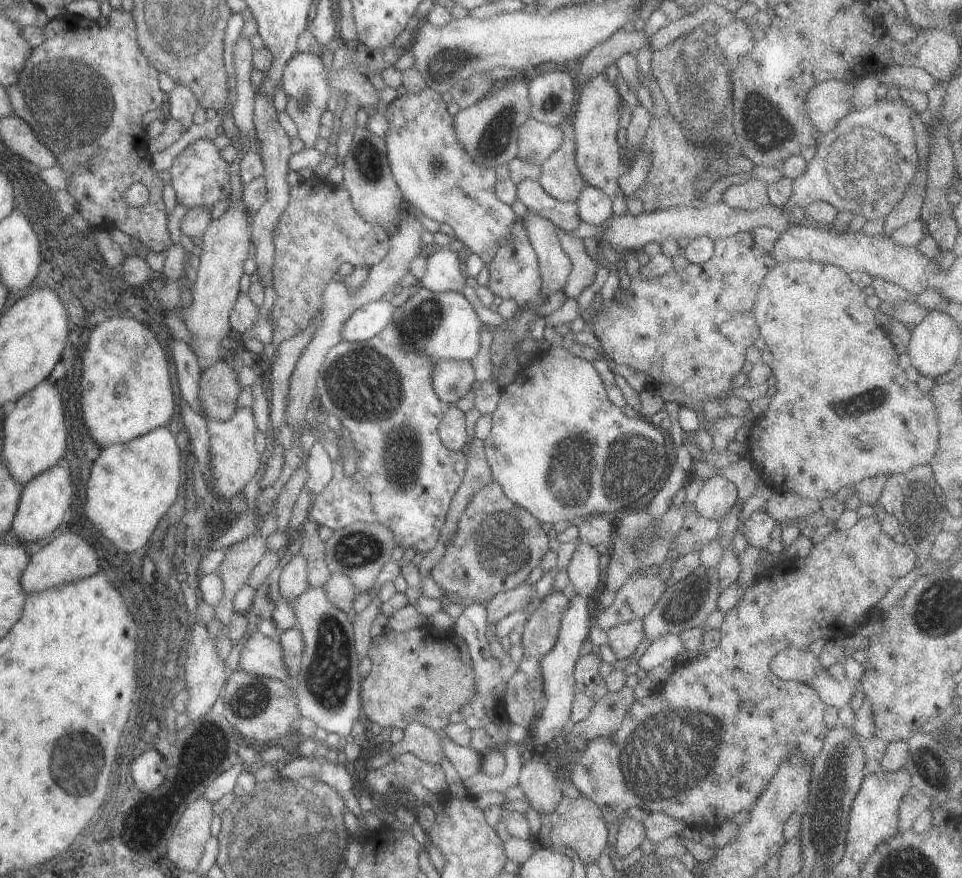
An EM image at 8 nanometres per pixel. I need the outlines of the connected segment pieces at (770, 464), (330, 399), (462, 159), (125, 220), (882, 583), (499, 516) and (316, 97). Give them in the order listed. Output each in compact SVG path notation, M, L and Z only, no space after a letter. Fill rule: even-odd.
M804 260L775 263L759 284L755 304L753 304L753 316L755 316L757 328L759 328L758 335L767 344L766 350L771 352L770 374L775 377L775 394L770 398L766 410L757 416L757 420L755 417L755 424L749 426L749 437L746 442L747 456L757 468L761 478L768 481L773 480L775 484L781 486L781 490L789 490L789 492L795 492L795 496L801 496L801 501L808 510L827 507L832 502L837 490L843 486L853 488L863 479L875 475L885 474L887 477L889 474L907 472L909 468L913 468L917 464L922 465L929 462L929 459L935 454L938 441L935 410L931 404L930 394L918 390L916 383L909 381L905 377L903 369L898 367L898 355L893 349L888 331L875 325L873 316L875 316L876 310L865 305L865 295L849 278L848 273L833 265Z
M420 287L401 306L394 308L387 326L373 337L361 343L337 342L329 348L318 368L315 404L318 410L339 419L341 426L336 436L352 446L357 460L353 474L348 477L342 473L342 454L332 461L331 480L314 496L307 520L333 531L355 521L376 523L391 531L395 546L402 548L407 556L410 549L425 554L435 546L449 503L461 482L466 456L461 450L445 448L436 433L449 404L442 403L434 393L431 371L436 359L461 361L472 357L478 351L480 326L462 293L434 293Z
M423 87L417 94L404 93L398 96L389 103L389 106L385 108L382 115L387 119L387 130L382 136L384 140L385 150L387 152L386 159L388 160L388 165L390 168L390 173L392 174L393 180L400 190L402 195L402 200L405 204L414 206L424 217L429 220L435 221L438 224L445 223L447 226L451 227L451 230L457 236L457 239L461 242L463 247L469 248L470 252L477 254L480 260L486 265L491 257L497 252L497 249L510 237L510 226L516 220L516 216L513 214L513 210L509 205L503 204L494 195L494 184L496 183L496 178L494 177L494 169L483 168L477 166L474 161L470 159L470 156L462 149L462 146L457 142L453 132L452 115L447 113L445 109L445 103L441 99L441 94L435 92L429 87Z
M119 7L118 9L111 9L107 22L105 24L97 24L94 20L87 20L82 16L75 16L64 12L58 17L50 19L45 26L43 26L42 42L36 47L31 48L27 58L25 59L22 69L19 71L16 82L11 86L5 88L5 92L12 108L12 114L17 118L24 120L27 126L33 131L37 140L46 146L51 154L55 157L56 164L67 177L67 184L64 189L75 199L77 205L77 212L79 212L81 218L87 222L89 229L97 224L103 224L105 220L111 222L117 230L121 230L123 234L127 234L131 239L137 239L140 244L151 252L162 252L172 244L167 232L166 220L167 214L164 209L162 201L162 185L164 184L158 177L157 172L151 168L150 155L147 150L147 135L145 128L141 125L141 117L149 111L160 108L163 104L163 91L159 89L158 83L158 70L155 70L145 58L144 54L141 54L139 47L136 43L136 32L134 29L134 22L130 13ZM133 183L143 183L148 190L148 201L144 205L138 207L129 207L123 200L123 193L125 189Z
M874 515L857 519L857 522L855 522L851 528L843 530L833 529L829 535L820 539L820 541L816 542L813 540L811 550L806 557L780 557L771 568L765 569L763 574L760 575L755 582L748 585L745 592L742 594L740 601L731 610L728 610L723 614L721 625L717 629L720 632L720 639L717 646L704 650L703 654L700 654L697 657L675 664L673 672L671 672L669 678L666 680L667 686L663 684L663 692L665 692L665 694L660 693L659 698L663 698L663 695L665 695L665 702L667 702L671 708L675 708L675 710L691 710L689 716L685 716L685 720L681 722L681 728L677 728L677 722L679 722L679 720L675 718L675 714L669 712L673 718L667 716L667 714L665 714L665 716L655 716L655 722L653 722L653 720L645 722L645 726L641 726L641 732L635 734L635 732L633 732L633 730L635 730L635 718L633 718L635 714L633 714L633 703L631 703L631 706L627 709L625 716L622 718L619 728L609 738L597 737L591 741L585 742L585 744L581 746L581 751L577 754L571 764L569 764L570 770L566 776L580 792L581 796L592 800L599 807L602 819L605 822L613 822L613 820L623 817L625 810L637 806L637 809L645 810L650 813L661 812L667 814L667 816L671 816L671 818L675 818L675 820L683 821L702 820L703 822L707 822L707 820L709 820L709 822L711 822L711 820L713 820L713 814L715 814L715 824L719 825L723 821L729 821L731 816L738 812L748 812L753 806L753 803L757 800L757 797L762 793L762 790L767 786L767 783L771 780L771 777L774 776L779 763L786 759L789 753L798 753L804 761L811 764L813 758L815 758L820 751L823 737L828 731L823 722L823 711L826 709L826 704L819 700L816 692L807 684L793 684L793 682L791 682L791 686L789 686L791 690L787 690L787 688L785 688L785 690L783 690L783 688L775 688L777 678L771 676L771 672L769 672L769 660L784 648L801 648L801 650L805 650L807 649L807 646L809 646L813 640L817 640L817 638L823 638L825 641L830 641L834 638L833 634L835 634L835 630L845 630L847 634L851 634L851 632L856 630L860 625L859 623L865 620L868 614L877 610L879 599L883 597L893 582L908 571L915 569L918 563L916 554L912 552L909 545L905 543L895 544L890 536L883 534L883 531L879 526L879 521ZM631 732L633 732L633 738L631 738L631 740L635 740L635 736L639 736L639 744L633 742L633 748L635 748L635 746L641 748L641 744L643 744L643 748L645 748L647 754L643 754L641 750L635 750L635 752L637 752L635 756L637 756L637 758L641 756L641 760L637 760L639 764L633 762L633 764L627 764L627 766L625 766L625 764L619 764L619 754L621 754L621 748L623 748L625 738L627 738ZM661 736L667 736L667 740L665 740L665 744L663 744L663 748L661 748L661 750L665 750L665 754L661 754L661 750L659 750L659 746L657 746L657 744L659 744L657 740L661 740ZM645 764L649 766L649 768L647 768L649 772L655 770L655 772L653 772L653 774L655 774L655 784L659 786L655 787L655 802L645 802L645 800L637 798L633 792L629 792L629 790L623 786L623 776L621 776L619 767L637 768L637 766L645 766Z
M493 480L475 491L459 515L456 527L443 556L430 570L430 577L440 586L443 595L462 607L483 603L494 594L523 583L548 551L549 540L540 522L507 500Z
M315 50L308 53L295 53L283 65L280 76L281 90L286 94L284 112L295 123L296 136L303 143L303 152L313 150L313 142L318 136L320 116L326 110L325 102L330 94L328 72L323 67L319 54Z

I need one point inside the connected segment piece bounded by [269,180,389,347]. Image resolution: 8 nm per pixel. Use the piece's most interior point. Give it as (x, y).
(318, 230)

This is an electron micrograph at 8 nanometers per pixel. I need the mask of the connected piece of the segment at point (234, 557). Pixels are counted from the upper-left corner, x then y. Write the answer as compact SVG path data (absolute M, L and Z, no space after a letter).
M257 533L224 549L224 557L215 571L221 579L223 594L213 607L213 619L220 622L224 629L228 626L231 615L235 613L232 607L233 595L245 585L251 569L265 552L265 539Z

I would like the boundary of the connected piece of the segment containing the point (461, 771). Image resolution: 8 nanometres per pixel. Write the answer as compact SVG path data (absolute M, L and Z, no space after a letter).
M439 734L439 738L444 758L453 765L460 779L481 772L481 754L471 750L468 746L460 747L453 744L443 734Z

